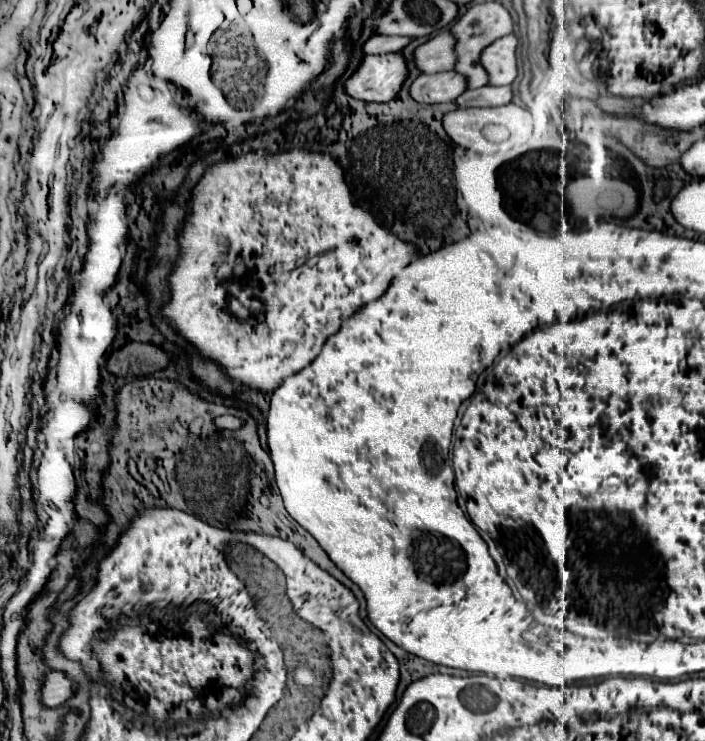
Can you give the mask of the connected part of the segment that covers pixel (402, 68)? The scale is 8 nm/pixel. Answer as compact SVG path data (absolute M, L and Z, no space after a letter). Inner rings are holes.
M401 53L367 55L345 83L345 89L355 99L387 103L399 95L407 75L409 69Z

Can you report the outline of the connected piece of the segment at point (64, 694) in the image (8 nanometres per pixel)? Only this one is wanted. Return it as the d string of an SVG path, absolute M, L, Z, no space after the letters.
M51 671L47 673L47 679L43 683L41 695L43 695L43 705L47 707L61 707L69 699L73 699L77 693L77 685L73 679L67 677L63 671Z

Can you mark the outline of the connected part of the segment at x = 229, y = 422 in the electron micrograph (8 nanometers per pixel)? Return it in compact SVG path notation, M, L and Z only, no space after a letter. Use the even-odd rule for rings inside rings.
M223 415L223 417L215 419L215 425L221 429L239 429L245 425L245 421L239 417L233 417L233 415Z

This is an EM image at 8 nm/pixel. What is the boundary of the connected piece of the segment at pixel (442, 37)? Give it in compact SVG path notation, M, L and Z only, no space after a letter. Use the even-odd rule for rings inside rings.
M443 31L415 49L415 63L423 73L451 71L455 61L455 37L451 31Z

